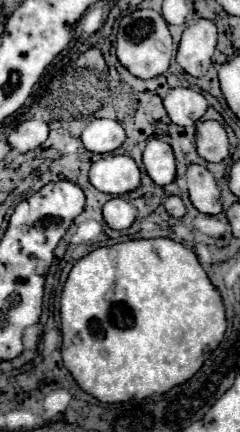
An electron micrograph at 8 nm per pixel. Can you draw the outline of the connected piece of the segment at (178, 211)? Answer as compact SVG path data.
M170 196L170 198L164 202L164 208L166 208L168 214L174 216L174 218L182 218L182 216L186 214L186 206L184 206L184 202L182 202L180 196Z

